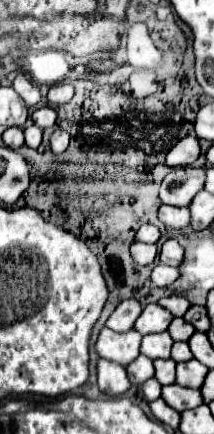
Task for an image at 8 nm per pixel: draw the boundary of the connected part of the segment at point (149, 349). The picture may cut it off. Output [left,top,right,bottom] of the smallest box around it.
[140,332,172,360]

